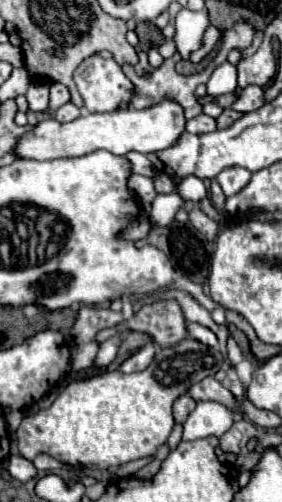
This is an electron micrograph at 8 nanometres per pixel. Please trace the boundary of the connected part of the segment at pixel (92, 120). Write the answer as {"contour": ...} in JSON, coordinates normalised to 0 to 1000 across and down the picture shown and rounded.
{"contour":[[[567,201],[532,217],[411,217],[404,225],[312,225],[248,245],[206,245],[199,237],[163,237],[128,249],[113,265],[92,265],[57,293],[64,313],[163,321],[206,313],[291,313],[348,297],[376,297],[404,309],[447,309],[461,301],[553,305],[617,293],[631,273],[652,265],[660,233],[624,201]]]}

